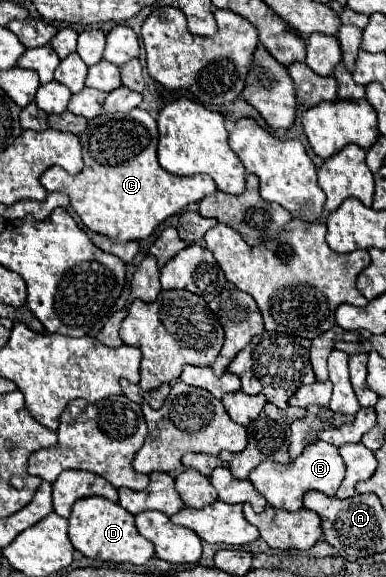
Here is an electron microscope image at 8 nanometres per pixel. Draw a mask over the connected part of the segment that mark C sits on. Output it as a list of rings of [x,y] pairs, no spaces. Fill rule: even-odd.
[[[133,108],[127,114],[101,114],[89,120],[87,130],[79,136],[83,146],[83,170],[75,176],[67,174],[65,170],[53,166],[43,172],[41,184],[47,192],[63,192],[69,196],[73,210],[79,214],[81,222],[97,234],[111,238],[113,242],[131,242],[131,240],[145,240],[153,234],[153,230],[169,216],[181,212],[185,206],[199,202],[201,198],[215,194],[215,182],[205,176],[173,176],[163,170],[157,162],[157,122],[153,116],[141,108]]]

